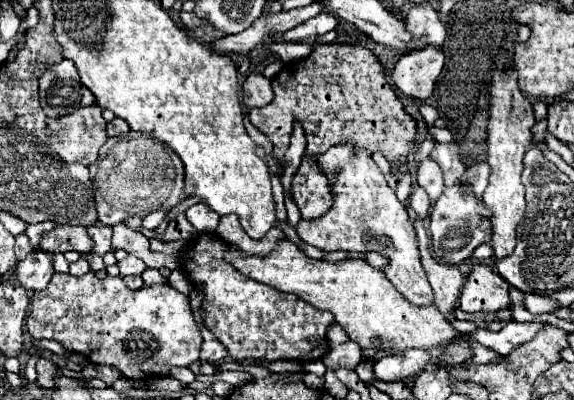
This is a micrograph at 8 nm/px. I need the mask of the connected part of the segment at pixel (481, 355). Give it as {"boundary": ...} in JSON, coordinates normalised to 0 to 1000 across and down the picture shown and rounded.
{"boundary":[[[824,858],[824,868],[821,868],[821,873],[828,878],[828,893],[824,893],[824,898],[817,898],[817,903],[810,903],[807,913],[817,913],[817,908],[855,908],[855,903],[876,903],[876,898],[873,898],[873,888],[866,888],[862,878],[848,873],[848,868],[834,863],[834,858]]]}

